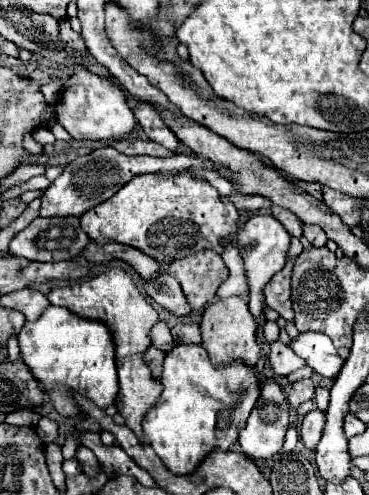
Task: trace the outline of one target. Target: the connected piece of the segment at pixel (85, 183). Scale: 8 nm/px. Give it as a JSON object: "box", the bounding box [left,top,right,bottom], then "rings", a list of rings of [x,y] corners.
{"box":[40,146,216,216],"rings":[[[110,146],[94,150],[86,156],[80,156],[74,162],[70,162],[64,168],[64,172],[52,182],[52,186],[42,196],[40,216],[82,216],[86,210],[98,206],[98,204],[106,202],[110,196],[114,196],[134,176],[160,172],[160,170],[178,170],[178,168],[182,170],[188,166],[204,166],[204,168],[216,170],[214,164],[210,164],[208,160],[200,160],[196,156],[184,156],[184,154],[176,154],[166,160],[160,160],[160,158],[152,158],[152,156],[126,156]]]}

